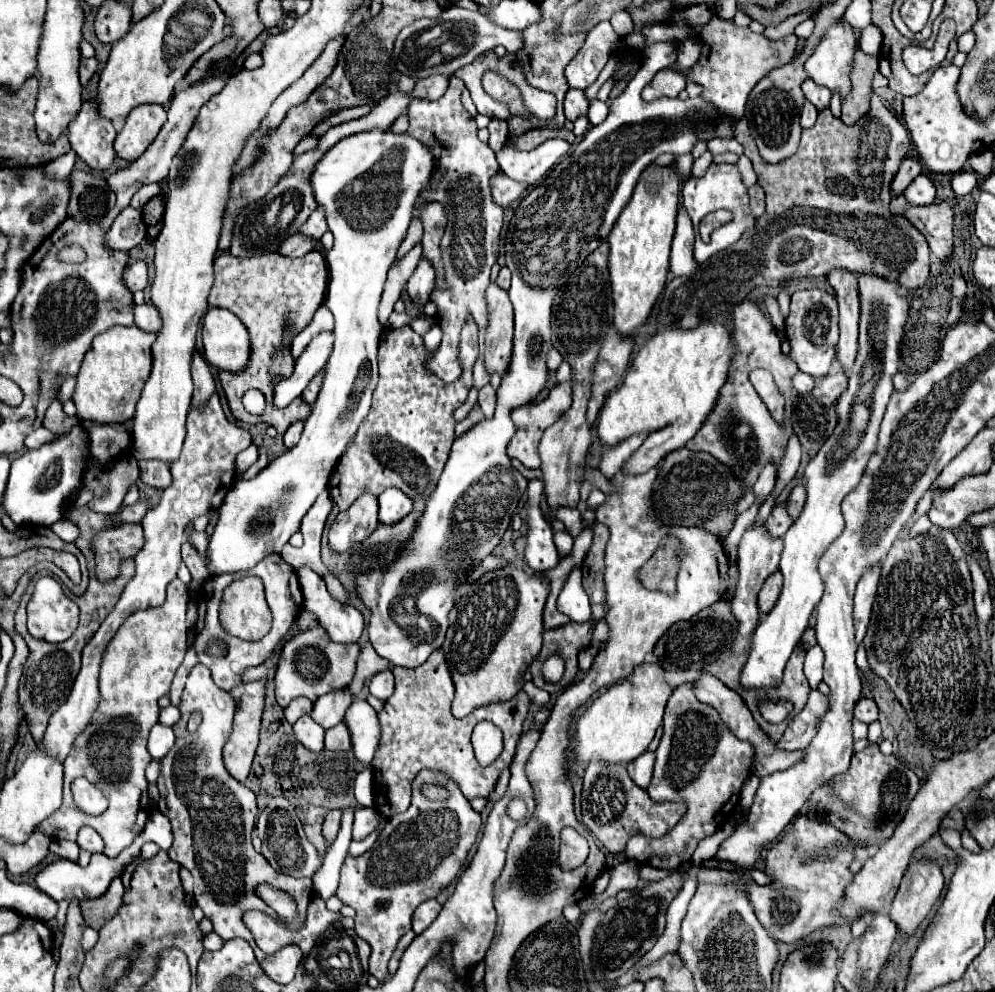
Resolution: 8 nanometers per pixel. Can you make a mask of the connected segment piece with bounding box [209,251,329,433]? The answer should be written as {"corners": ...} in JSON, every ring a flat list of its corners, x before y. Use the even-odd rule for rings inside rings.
{"corners":[[225,251,215,259,215,283,211,287,209,305,227,307,229,311,233,311,247,327,249,339,251,339,251,345,249,345,251,355,249,355,247,367,239,373,219,371,219,381,223,385,229,409,235,419,239,419,243,423,267,423,267,425,273,425,277,429,277,433,285,433,291,423,307,419,311,407,305,405,303,399,295,399,285,409,273,407,271,379,275,375,281,375,283,379,287,379,293,373,295,361,291,357,289,347,285,347,283,351,279,349,285,327,289,325,289,339,291,339,309,325,315,311,323,303,327,277,329,277,329,271,327,271,325,259,317,251,311,251,297,259,291,259,291,257,285,257,279,253,235,257,229,251],[249,389,259,389,265,395,267,405,261,415,251,415,241,403,241,397]]}

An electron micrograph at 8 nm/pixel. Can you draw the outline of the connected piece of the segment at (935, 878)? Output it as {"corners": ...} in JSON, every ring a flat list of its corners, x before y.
{"corners":[[931,861,909,865,889,911,901,937,911,937,915,933,939,899,943,885,945,881,939,865]]}

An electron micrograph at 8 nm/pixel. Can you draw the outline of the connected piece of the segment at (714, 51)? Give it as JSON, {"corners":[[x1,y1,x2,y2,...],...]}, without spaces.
{"corners":[[717,15,703,25,701,41,701,57,699,63,689,71,687,79,703,85,703,97,719,107,719,111,733,115,735,119,743,117,747,97,751,89,775,67,783,67,791,63,797,47,797,37,787,35,779,41,769,41,763,35,755,35,747,27,735,27,733,21,723,21]]}

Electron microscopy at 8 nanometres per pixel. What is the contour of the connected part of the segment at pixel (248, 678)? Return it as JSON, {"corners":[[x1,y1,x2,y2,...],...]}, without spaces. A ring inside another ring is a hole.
{"corners":[[271,659,271,660,265,661,263,664,259,666,250,667,246,669,242,677,243,683,252,682,252,681,256,681,264,678,269,668,272,667,273,665,276,665,277,663,278,663,278,660]]}

